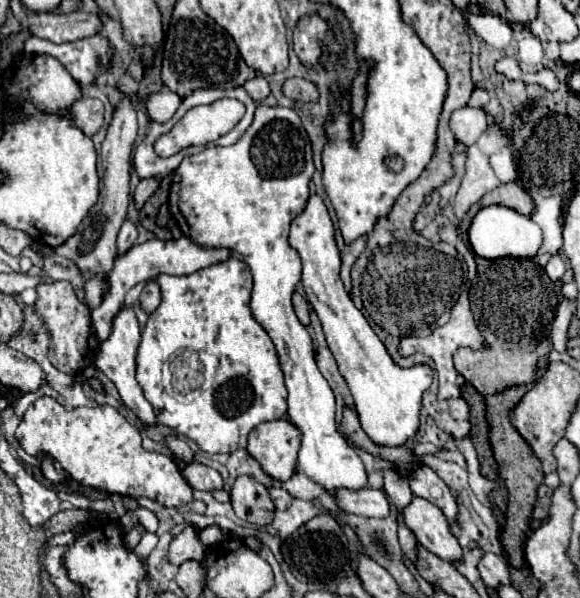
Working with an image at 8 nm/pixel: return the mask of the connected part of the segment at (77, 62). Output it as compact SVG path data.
M96 34L91 38L65 42L65 44L53 44L49 40L31 36L25 42L25 52L27 54L49 54L57 58L79 84L89 84L111 67L113 50L107 38Z

